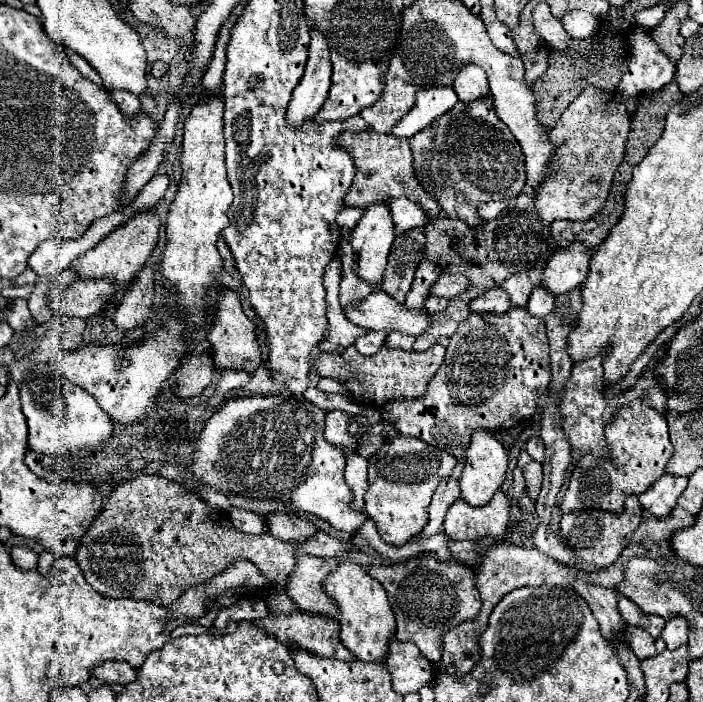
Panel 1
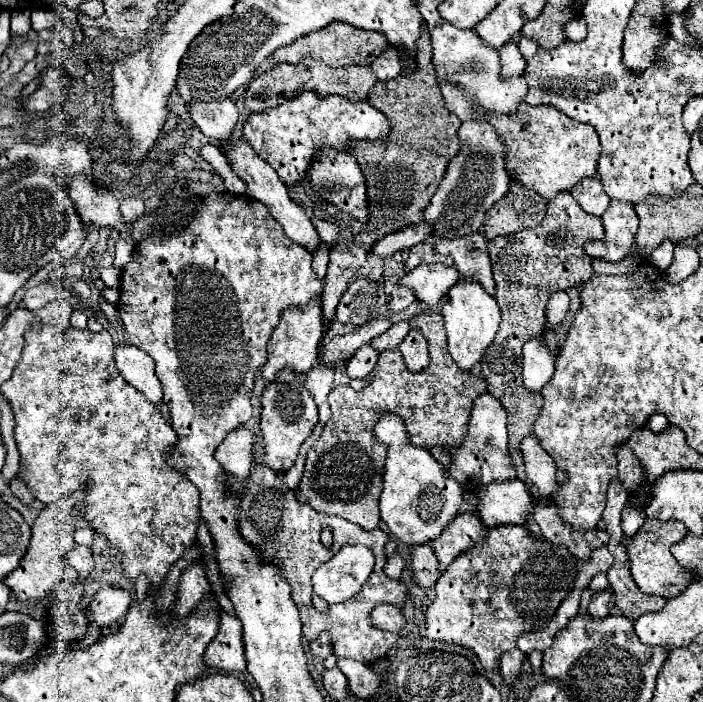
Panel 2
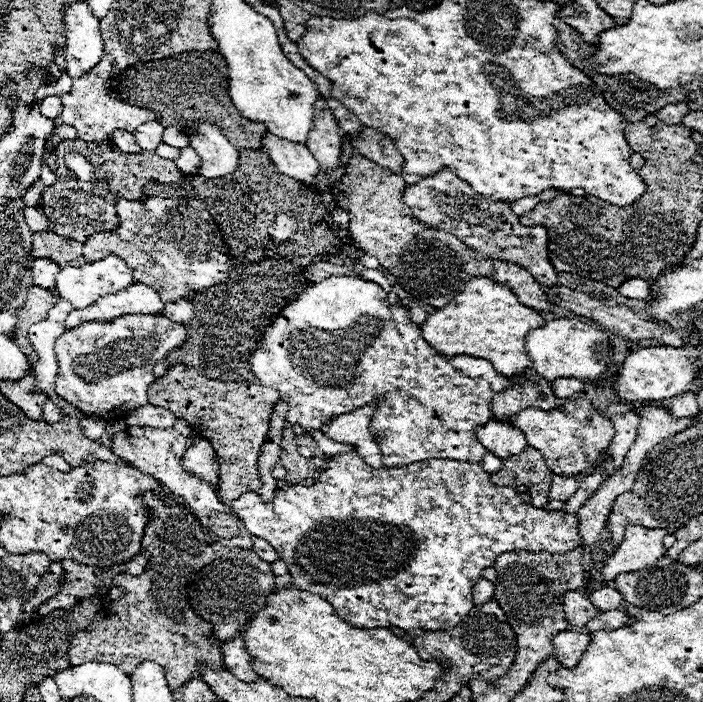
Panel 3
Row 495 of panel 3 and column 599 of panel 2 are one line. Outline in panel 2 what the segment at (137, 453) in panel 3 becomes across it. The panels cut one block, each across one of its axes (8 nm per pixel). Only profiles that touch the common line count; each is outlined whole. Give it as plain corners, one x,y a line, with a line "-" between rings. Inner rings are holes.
590,176
590,178
582,178
580,184
576,184
570,190
572,198
582,206
584,212
594,214
594,216
602,216
604,210
610,204
610,198
604,192
604,186
600,182
600,176

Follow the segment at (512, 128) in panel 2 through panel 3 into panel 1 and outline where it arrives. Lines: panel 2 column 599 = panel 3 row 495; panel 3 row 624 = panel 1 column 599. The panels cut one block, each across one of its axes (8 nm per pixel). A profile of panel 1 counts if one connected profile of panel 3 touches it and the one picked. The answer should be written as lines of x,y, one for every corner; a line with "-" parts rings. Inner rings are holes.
596,86
584,88
578,98
564,110
550,140
556,146
552,176
536,190
536,210
546,222
554,220
588,220
604,208
612,174
622,162
630,116
624,98
618,92
606,92

